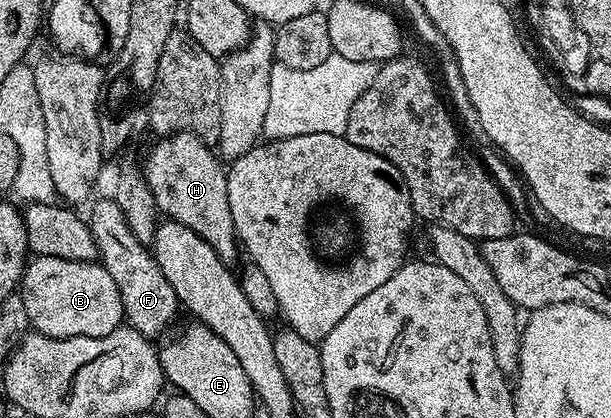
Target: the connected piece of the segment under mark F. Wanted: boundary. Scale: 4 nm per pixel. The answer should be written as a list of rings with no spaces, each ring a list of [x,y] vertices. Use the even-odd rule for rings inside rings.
[[[107,195],[100,201],[94,201],[90,202],[91,214],[86,214],[85,220],[93,235],[93,243],[97,245],[98,264],[109,271],[113,283],[117,283],[117,291],[121,291],[121,307],[126,324],[143,337],[154,338],[154,333],[165,332],[174,323],[175,316],[181,313],[177,295],[173,287],[169,287],[165,275],[161,275],[150,248],[138,242],[130,233],[117,203]]]

